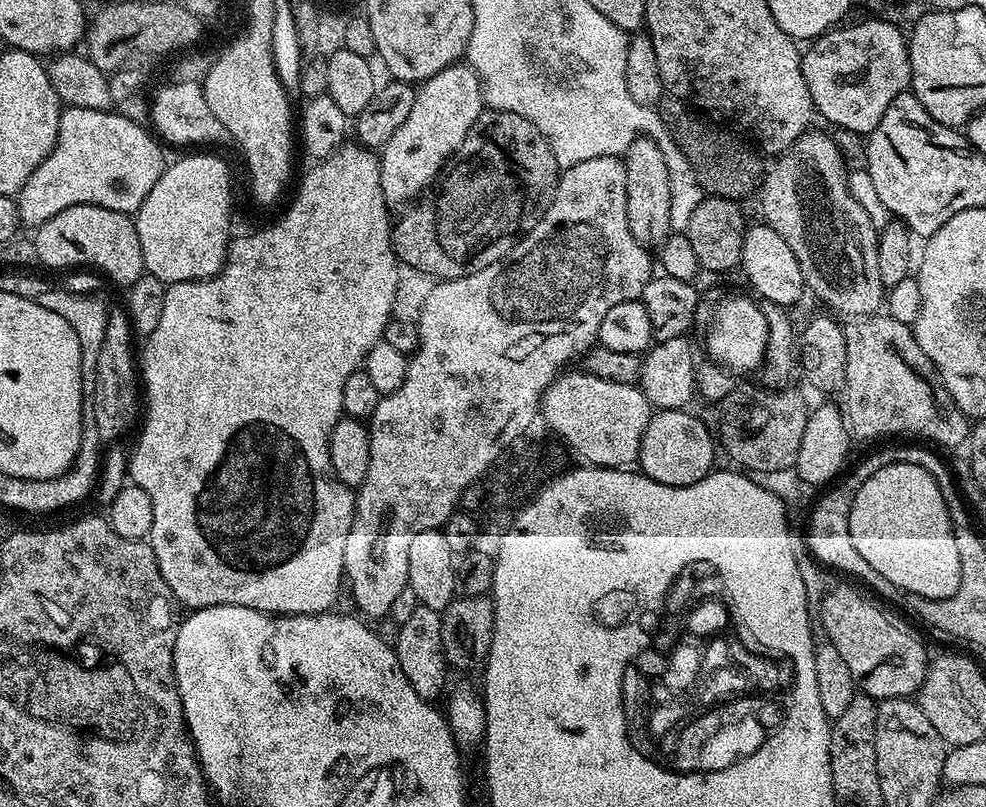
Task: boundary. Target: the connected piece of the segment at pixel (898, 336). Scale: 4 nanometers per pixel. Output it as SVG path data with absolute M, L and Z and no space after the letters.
M873 314L845 319L842 327L846 338L843 407L855 439L856 436L860 440L921 436L924 439L921 441L941 444L944 448L956 448L969 439L969 417L962 415L951 403L940 404L936 397L937 385L909 325L887 314Z

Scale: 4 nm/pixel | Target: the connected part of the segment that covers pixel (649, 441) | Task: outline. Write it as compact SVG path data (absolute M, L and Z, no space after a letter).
M665 408L657 411L650 418L646 430L642 434L640 443L640 459L638 461L639 471L645 476L654 478L654 482L662 482L666 486L690 486L702 478L706 478L713 471L718 456L718 444L714 439L714 432L707 428L696 416L691 416L691 411L683 408Z

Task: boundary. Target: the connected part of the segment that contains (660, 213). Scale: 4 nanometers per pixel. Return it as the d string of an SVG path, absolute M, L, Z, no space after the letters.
M639 136L623 154L626 170L626 218L634 238L645 246L659 246L672 232L670 226L670 174L662 150L647 136Z

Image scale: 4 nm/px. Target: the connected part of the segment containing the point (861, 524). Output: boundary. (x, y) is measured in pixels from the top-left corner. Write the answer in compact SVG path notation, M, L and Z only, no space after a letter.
M898 462L897 464L881 464L878 470L874 470L874 474L870 474L870 478L866 478L866 482L862 482L862 486L854 494L854 502L850 506L850 538L854 550L858 550L858 554L862 554L865 565L871 571L873 568L880 575L879 579L883 583L891 584L893 589L899 591L901 588L902 591L908 592L909 597L921 596L924 600L941 600L950 598L950 594L954 594L954 590L958 590L958 582L962 578L962 562L958 562L958 542L954 538L952 519L946 502L942 498L942 490L938 490L938 482L934 482L934 478L930 478L930 474L926 474L926 470L922 466Z

